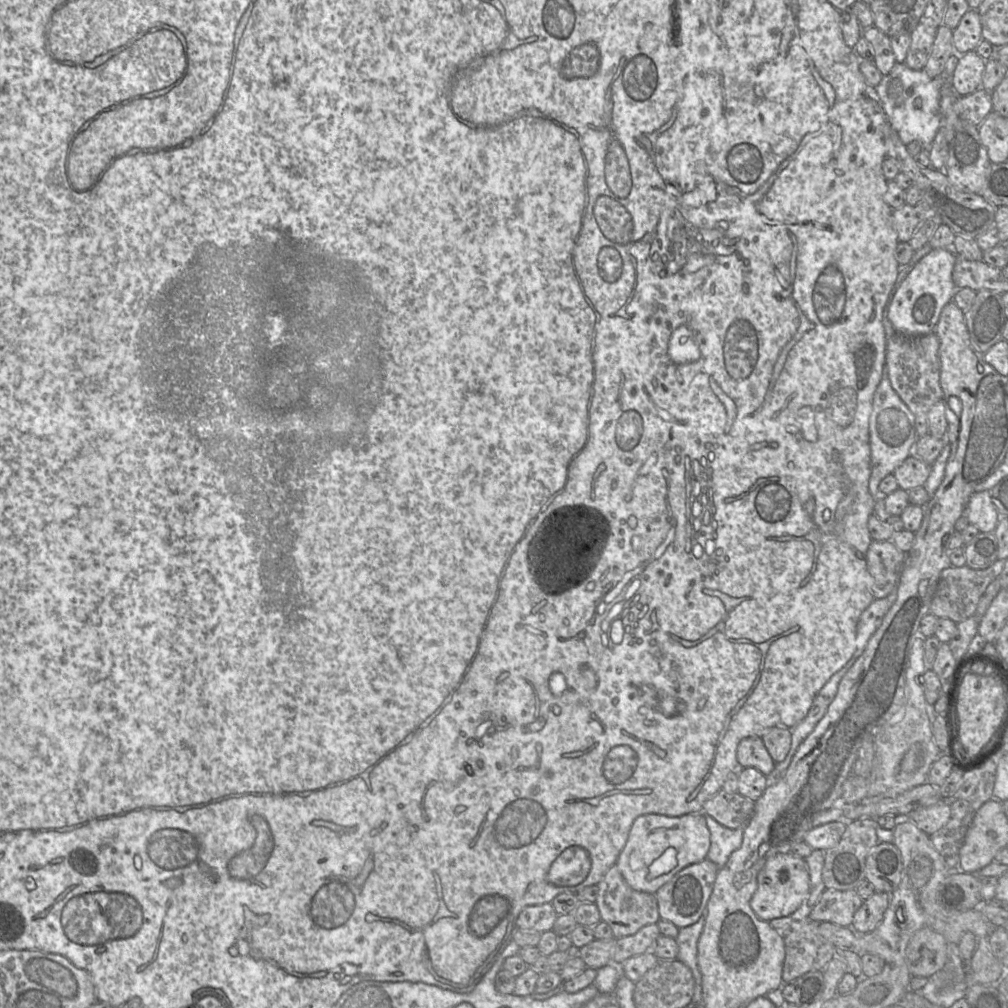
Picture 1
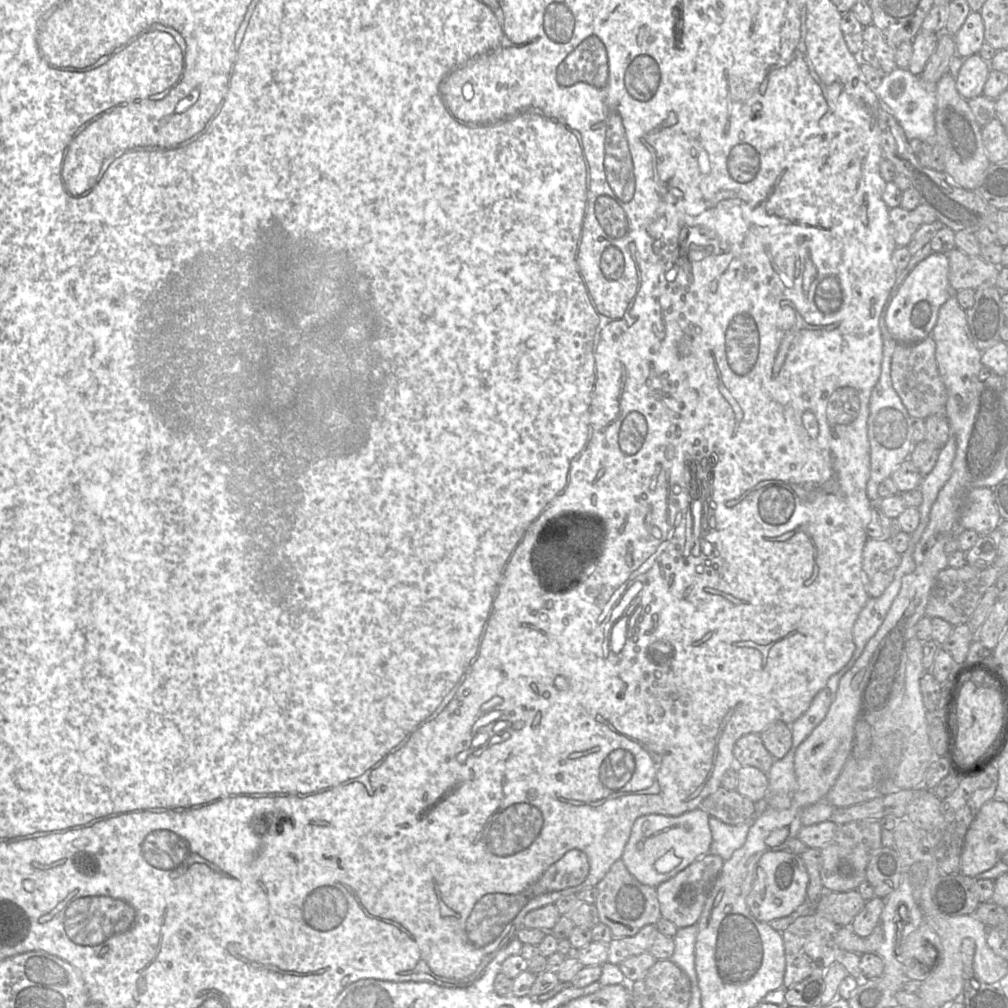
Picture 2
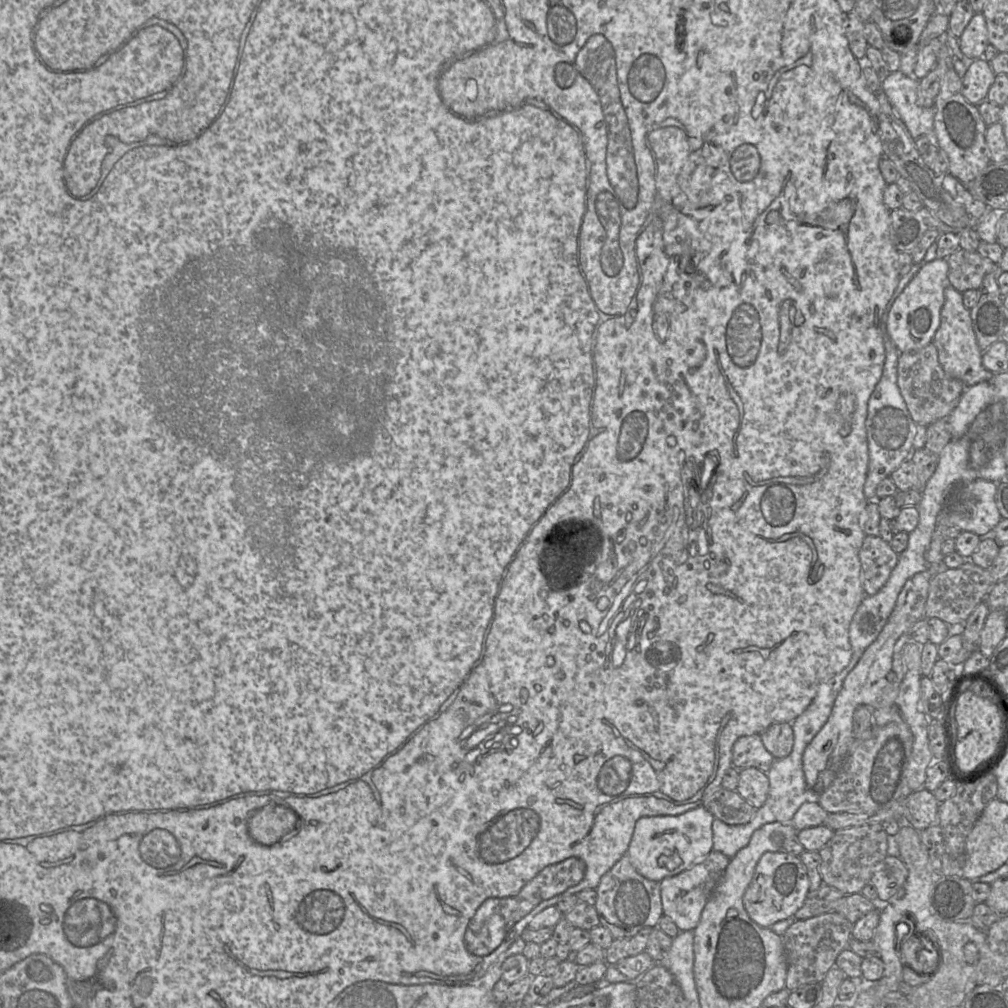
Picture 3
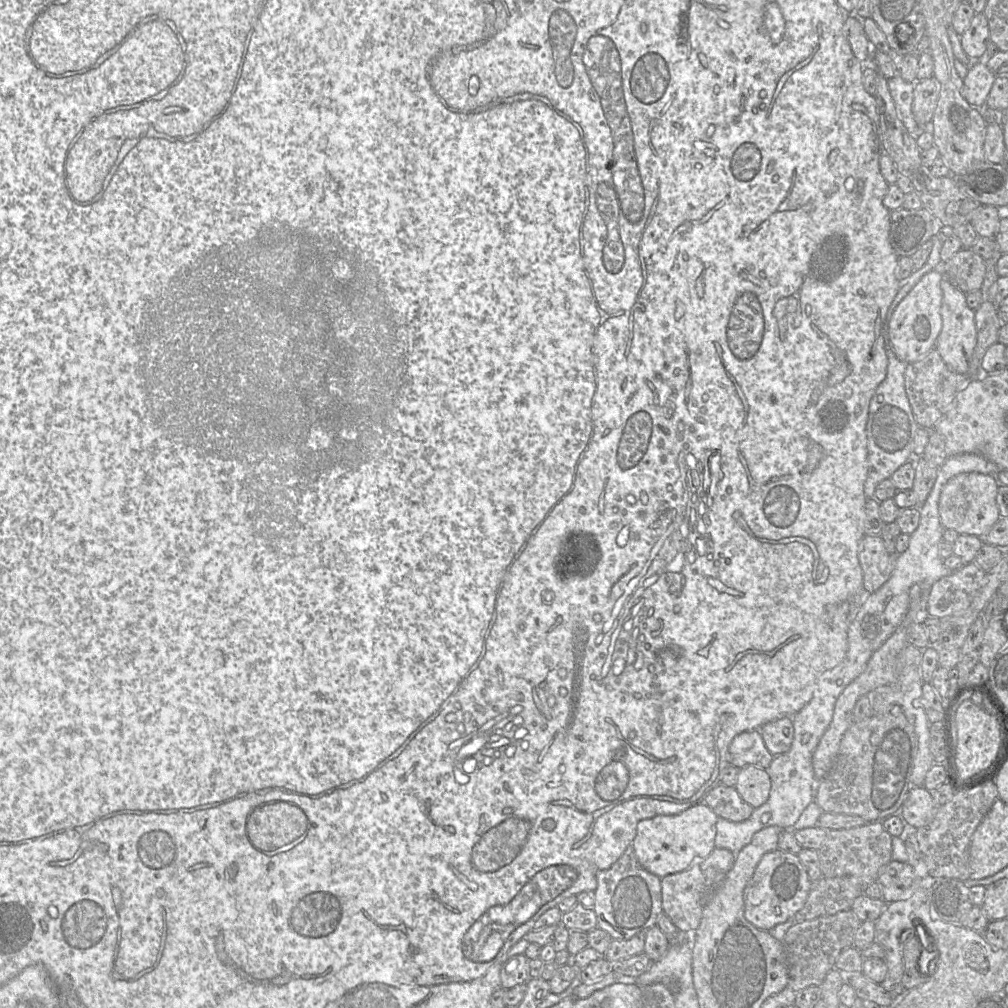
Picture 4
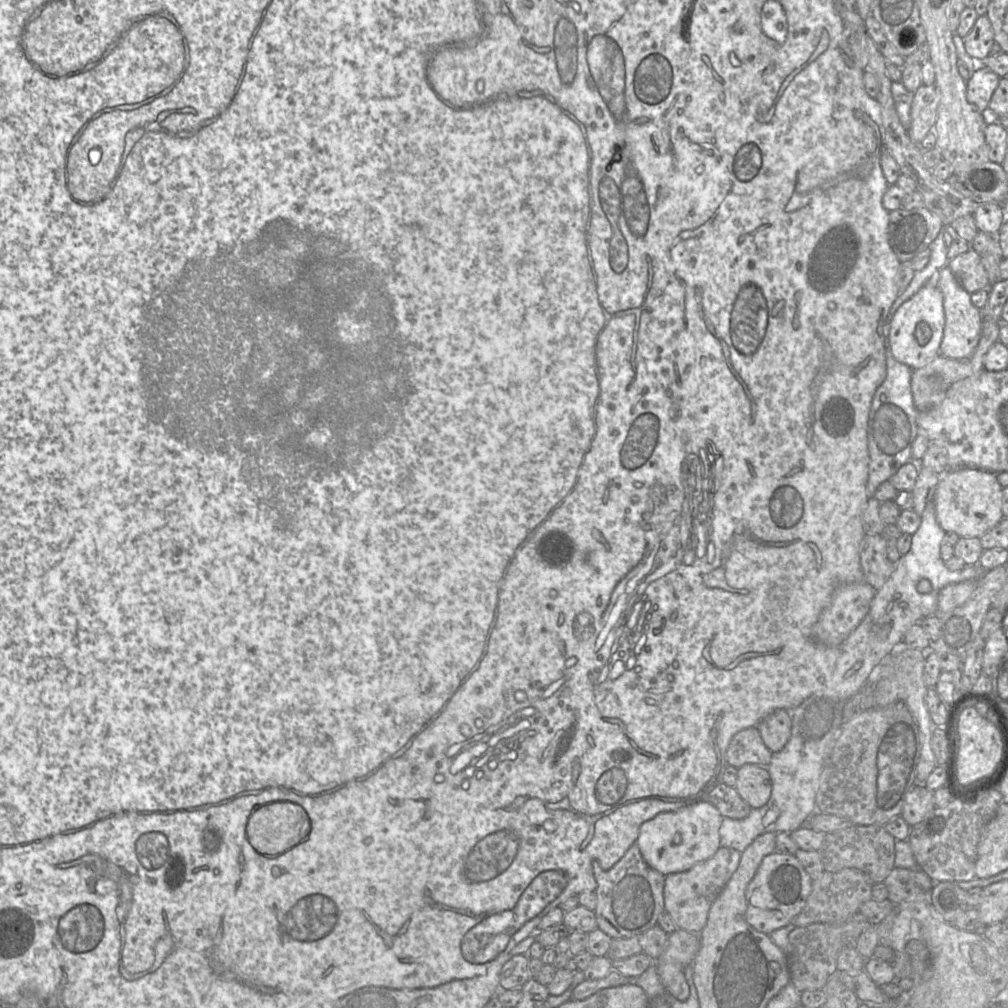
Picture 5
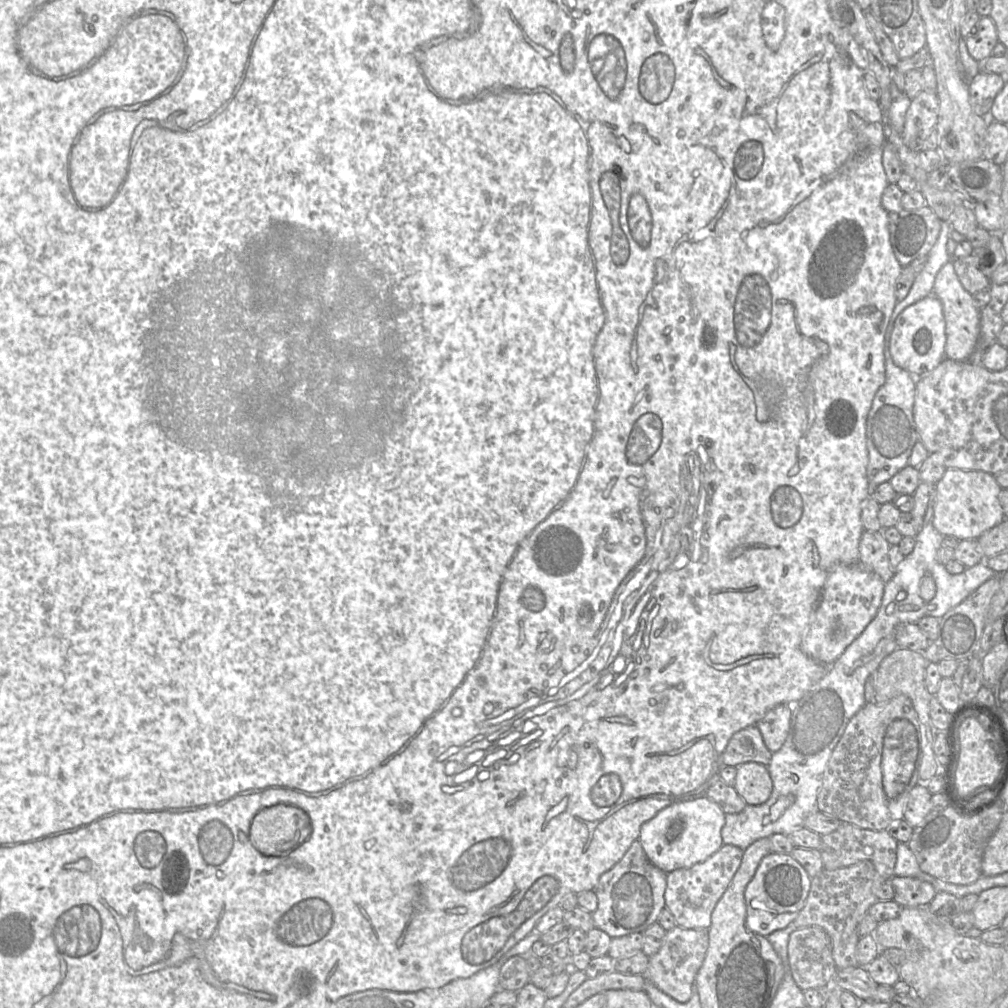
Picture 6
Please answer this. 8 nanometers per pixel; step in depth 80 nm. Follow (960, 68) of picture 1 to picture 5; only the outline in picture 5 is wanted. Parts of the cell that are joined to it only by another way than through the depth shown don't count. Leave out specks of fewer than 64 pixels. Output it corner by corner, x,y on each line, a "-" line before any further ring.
982,63
967,81
967,100
981,113
989,114
989,103
1001,77

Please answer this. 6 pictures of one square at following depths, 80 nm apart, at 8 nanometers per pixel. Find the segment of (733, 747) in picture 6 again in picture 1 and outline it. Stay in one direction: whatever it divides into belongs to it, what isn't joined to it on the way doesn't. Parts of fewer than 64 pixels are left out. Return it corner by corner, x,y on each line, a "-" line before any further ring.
751,736
742,739
738,744
736,754
739,768
752,767
765,776
771,775
775,768
776,763
760,737

